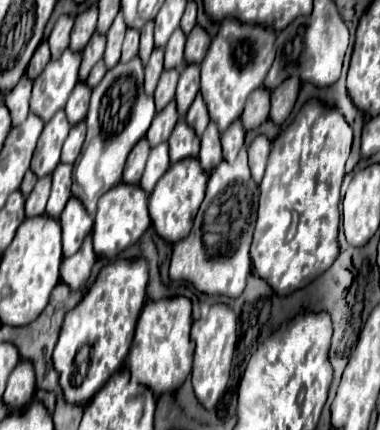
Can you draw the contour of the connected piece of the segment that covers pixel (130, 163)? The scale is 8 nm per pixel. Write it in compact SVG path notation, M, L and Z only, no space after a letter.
M142 137L142 141L138 141L134 145L134 149L130 151L130 157L126 161L126 169L124 169L124 177L122 177L124 183L134 183L136 185L140 181L144 165L146 165L146 159L148 159L148 153L150 153L150 145Z

